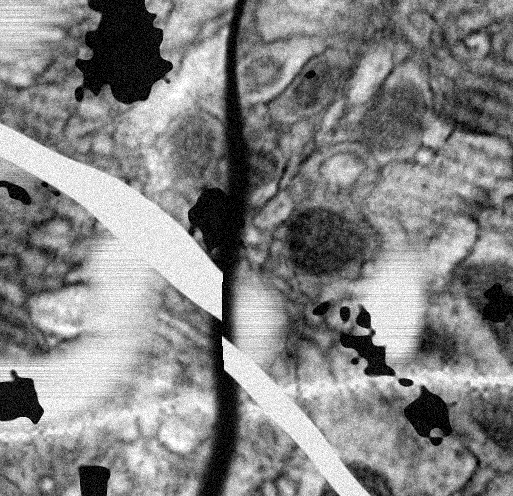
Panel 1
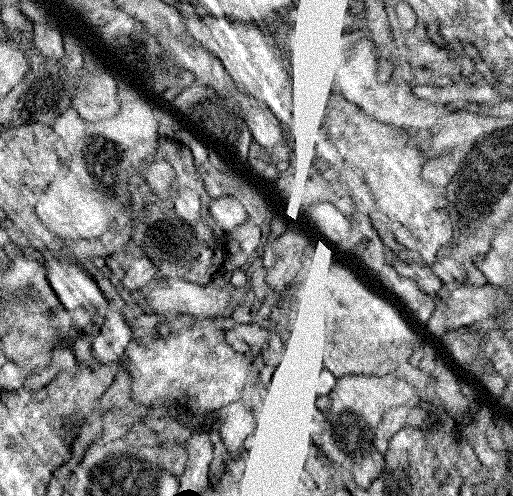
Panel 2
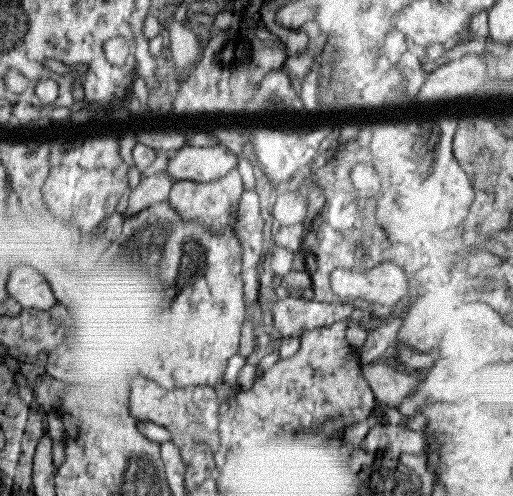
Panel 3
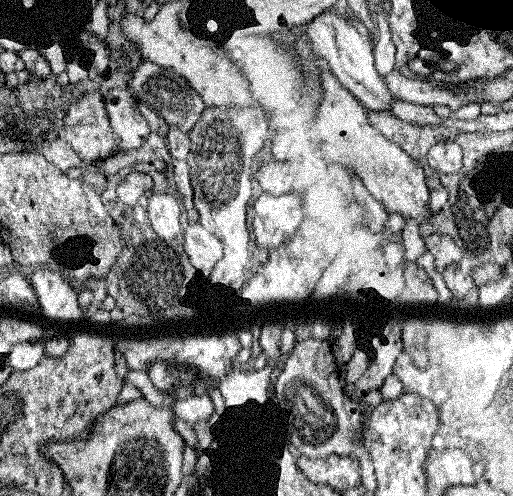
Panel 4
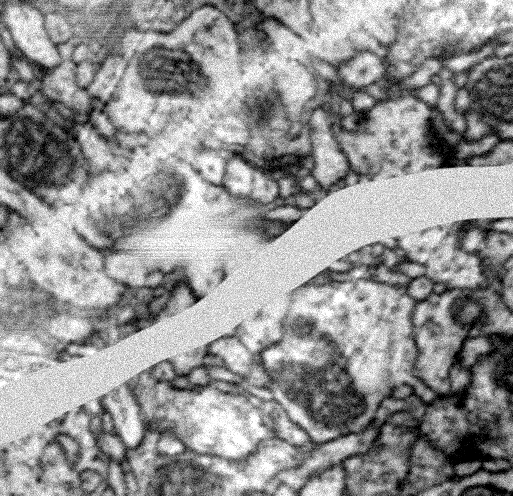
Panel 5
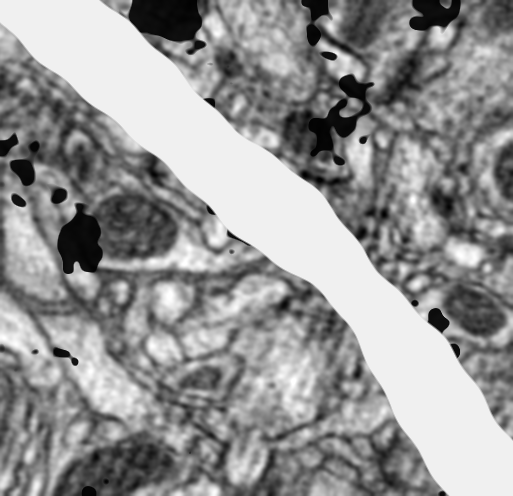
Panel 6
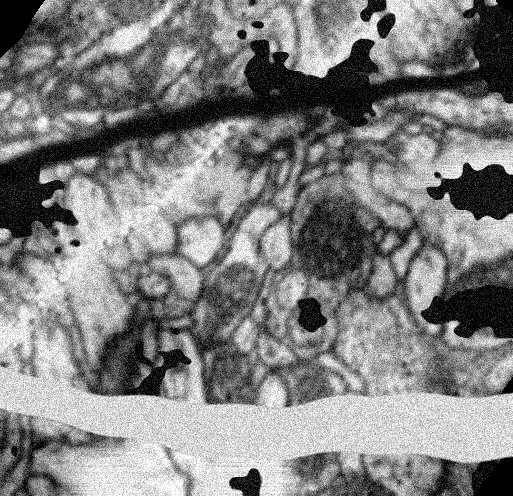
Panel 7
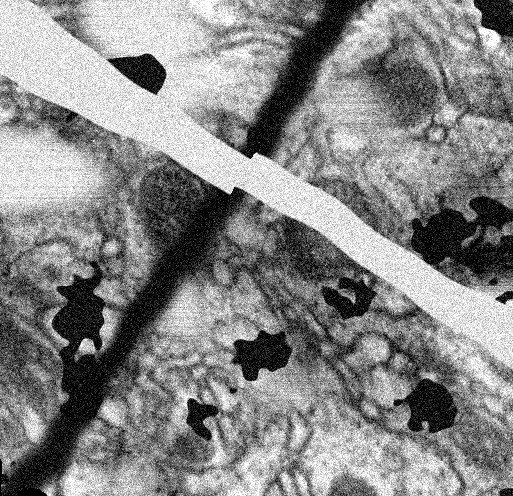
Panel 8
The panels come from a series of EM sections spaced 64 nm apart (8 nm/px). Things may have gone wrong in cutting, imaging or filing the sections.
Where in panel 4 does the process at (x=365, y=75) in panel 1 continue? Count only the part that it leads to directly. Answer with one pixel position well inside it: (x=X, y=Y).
(x=131, y=128)

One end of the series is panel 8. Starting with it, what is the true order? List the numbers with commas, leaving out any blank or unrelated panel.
8, 1, 7, 4, 6, 2, 5, 3

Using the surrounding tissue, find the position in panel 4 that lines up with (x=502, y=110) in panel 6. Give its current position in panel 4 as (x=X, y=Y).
(x=80, y=436)

